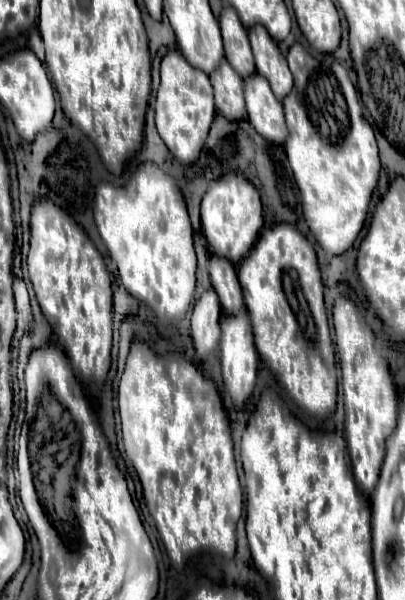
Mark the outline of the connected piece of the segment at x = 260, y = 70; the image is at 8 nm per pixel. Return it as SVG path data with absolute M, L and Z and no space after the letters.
M255 26L249 30L249 42L253 48L257 74L261 74L269 82L275 98L283 100L293 88L293 76L287 68L285 56L279 52L271 36L267 36L267 30L263 26Z

